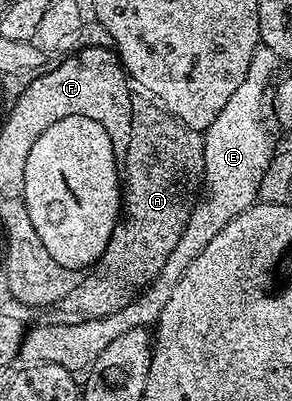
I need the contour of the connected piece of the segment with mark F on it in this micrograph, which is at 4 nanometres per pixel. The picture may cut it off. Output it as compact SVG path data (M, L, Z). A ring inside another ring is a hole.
M85 48L76 49L74 53L64 62L57 63L52 70L44 69L30 79L35 86L35 102L39 100L41 112L53 112L53 118L89 116L89 120L97 120L97 124L101 124L101 128L105 128L105 132L109 134L116 159L122 160L129 147L133 113L133 86L127 77L127 71L123 69L123 63L114 49Z

